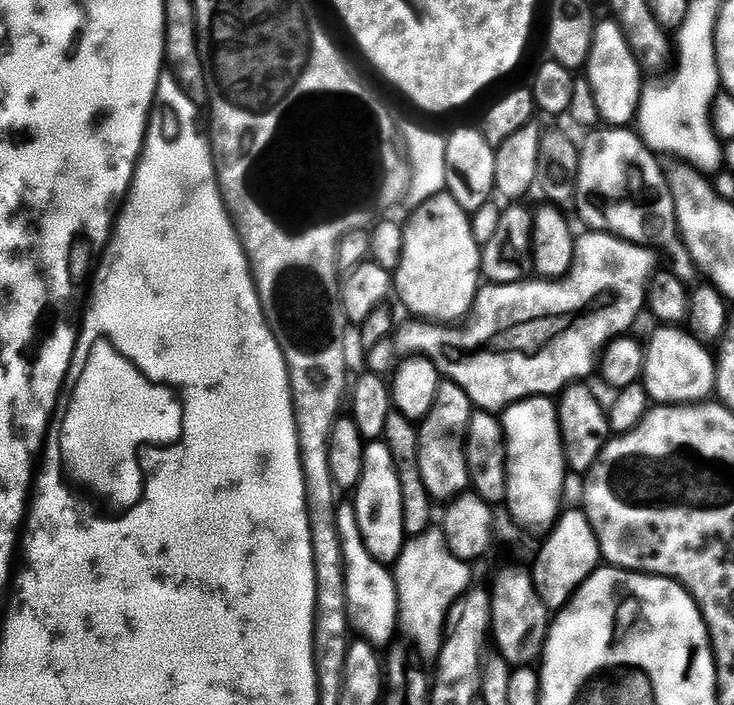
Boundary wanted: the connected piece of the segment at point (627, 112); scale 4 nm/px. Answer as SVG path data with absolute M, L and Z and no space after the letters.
M615 18L601 19L596 25L596 40L592 44L592 52L588 55L588 64L600 64L597 68L589 67L586 77L589 86L593 88L594 101L601 121L613 128L623 128L631 125L637 119L640 111L640 96L644 92L645 77L640 77L641 69L636 68L607 68L604 64L633 64L637 63L636 55L624 37L624 31Z

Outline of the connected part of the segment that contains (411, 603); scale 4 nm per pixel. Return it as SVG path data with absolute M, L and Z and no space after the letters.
M440 526L430 527L421 536L411 537L404 545L404 555L396 559L394 575L400 615L398 628L408 635L407 643L421 661L435 662L440 657L451 610L474 584L468 568L471 568L469 561L459 560L450 550Z

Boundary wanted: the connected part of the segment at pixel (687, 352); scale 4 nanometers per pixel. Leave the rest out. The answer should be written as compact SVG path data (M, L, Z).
M678 326L659 327L645 347L642 383L649 401L656 406L687 406L711 401L716 390L716 360L710 353L689 331Z

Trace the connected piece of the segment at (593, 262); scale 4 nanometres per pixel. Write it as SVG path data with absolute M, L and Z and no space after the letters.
M591 230L585 231L585 236L582 235L576 241L576 260L572 264L571 271L568 272L568 275L565 278L561 278L555 282L546 280L543 278L529 278L524 281L522 284L489 284L485 283L483 287L481 287L480 291L476 293L476 305L472 308L470 313L470 319L468 323L472 325L472 328L466 325L463 325L464 329L466 329L466 342L468 342L468 346L474 346L474 344L480 344L480 342L484 342L486 338L490 338L494 332L498 332L498 330L502 330L502 328L506 328L506 326L510 326L510 324L516 324L516 322L524 322L524 320L532 320L532 318L538 318L538 316L544 316L544 314L558 314L558 312L570 312L570 310L574 310L574 308L580 308L582 304L586 304L592 296L596 296L600 290L612 290L616 296L622 296L614 306L610 306L610 310L606 310L606 312L602 312L602 314L598 314L598 316L594 316L592 320L586 320L586 322L582 322L574 332L570 332L568 336L564 336L564 338L560 338L550 350L546 350L542 356L538 356L538 358L534 358L534 360L524 360L524 358L518 358L518 356L508 356L508 358L498 358L498 356L486 356L486 358L466 358L466 354L464 352L458 352L454 346L450 346L450 332L452 330L451 327L441 326L438 324L434 324L431 322L412 322L416 324L408 324L404 329L397 331L394 336L394 341L396 343L396 351L397 353L403 354L405 357L410 356L424 356L430 362L434 362L434 366L440 372L441 377L447 378L449 380L453 380L458 386L462 386L462 390L466 390L466 394L471 398L473 405L477 409L490 412L493 414L503 413L505 408L508 408L514 402L518 402L519 400L525 400L526 398L530 398L531 396L551 396L555 397L557 394L563 393L565 388L571 388L572 385L578 384L584 381L587 381L589 378L588 375L591 372L595 373L597 371L600 357L603 356L605 348L608 347L609 344L612 343L613 340L616 340L619 336L623 336L625 334L631 333L633 331L632 327L636 324L636 319L640 316L640 311L643 313L646 308L646 301L648 298L648 288L652 282L653 277L656 275L658 271L658 265L656 265L656 256L657 253L653 251L653 249L643 245L643 244L632 244L628 240L623 240L620 236L612 236L609 232L593 232Z

